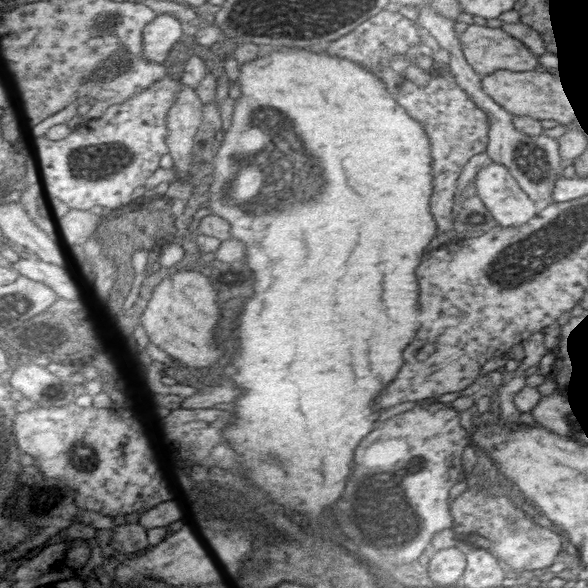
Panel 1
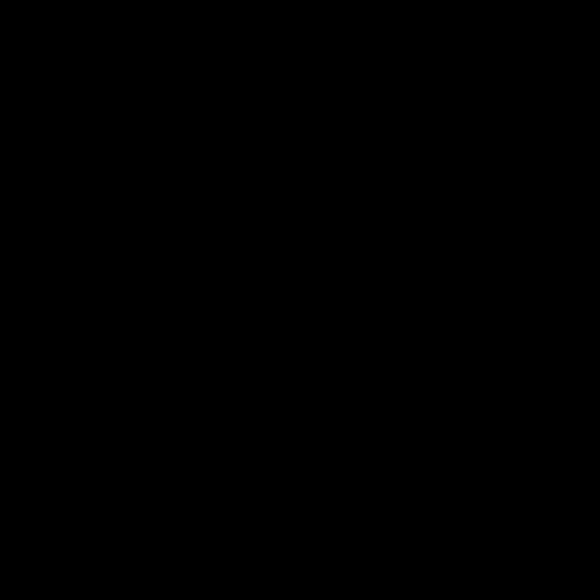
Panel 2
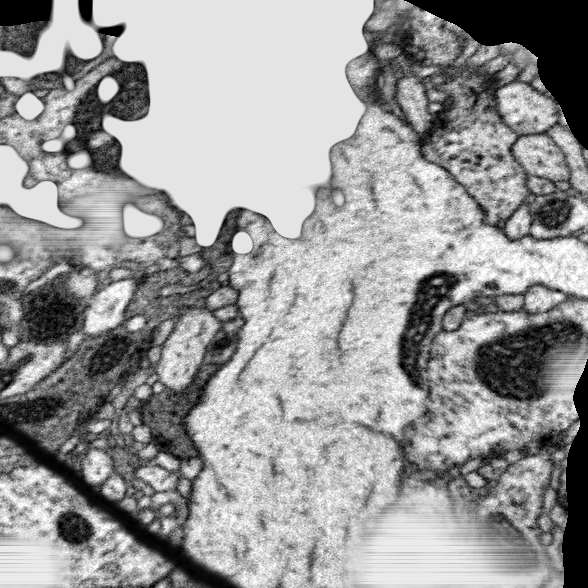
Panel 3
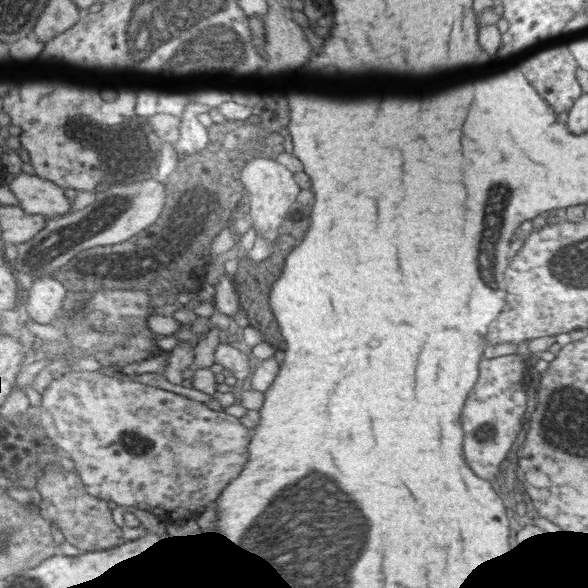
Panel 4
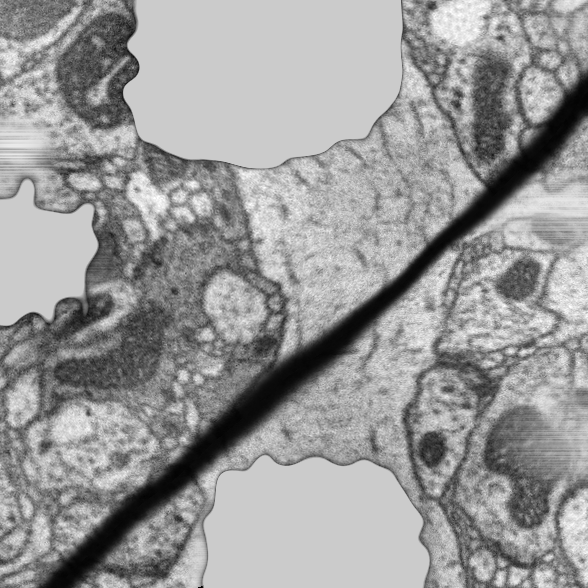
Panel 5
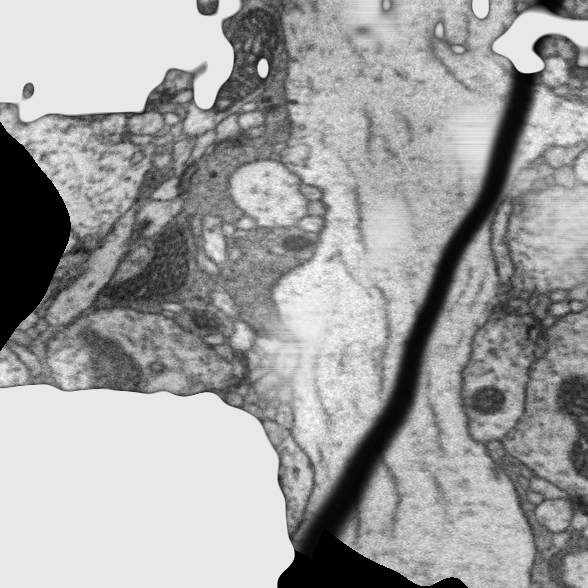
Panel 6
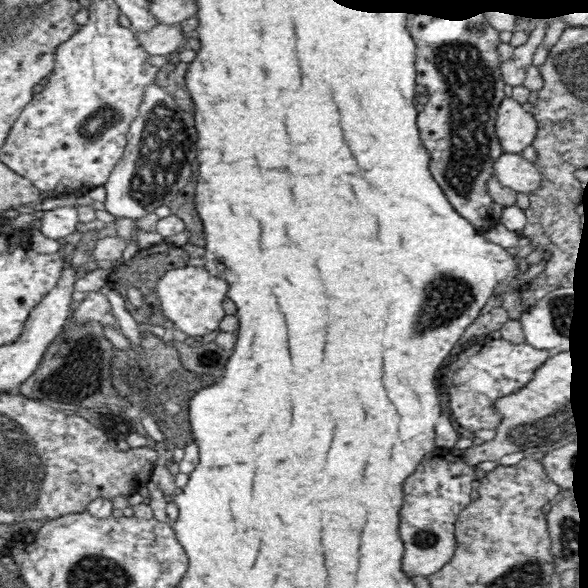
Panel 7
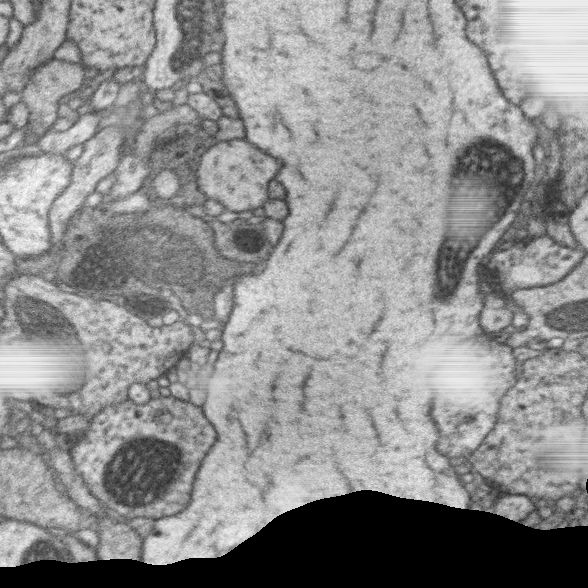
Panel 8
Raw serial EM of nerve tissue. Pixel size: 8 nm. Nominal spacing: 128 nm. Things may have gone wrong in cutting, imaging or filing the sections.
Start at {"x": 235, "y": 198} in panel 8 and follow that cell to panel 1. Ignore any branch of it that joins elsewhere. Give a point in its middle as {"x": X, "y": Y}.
{"x": 182, "y": 313}

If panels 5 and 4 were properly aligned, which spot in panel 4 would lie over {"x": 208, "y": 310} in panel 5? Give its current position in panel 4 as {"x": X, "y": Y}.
{"x": 239, "y": 184}

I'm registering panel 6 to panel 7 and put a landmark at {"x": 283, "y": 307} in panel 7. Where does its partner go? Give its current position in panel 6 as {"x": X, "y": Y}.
{"x": 377, "y": 194}

